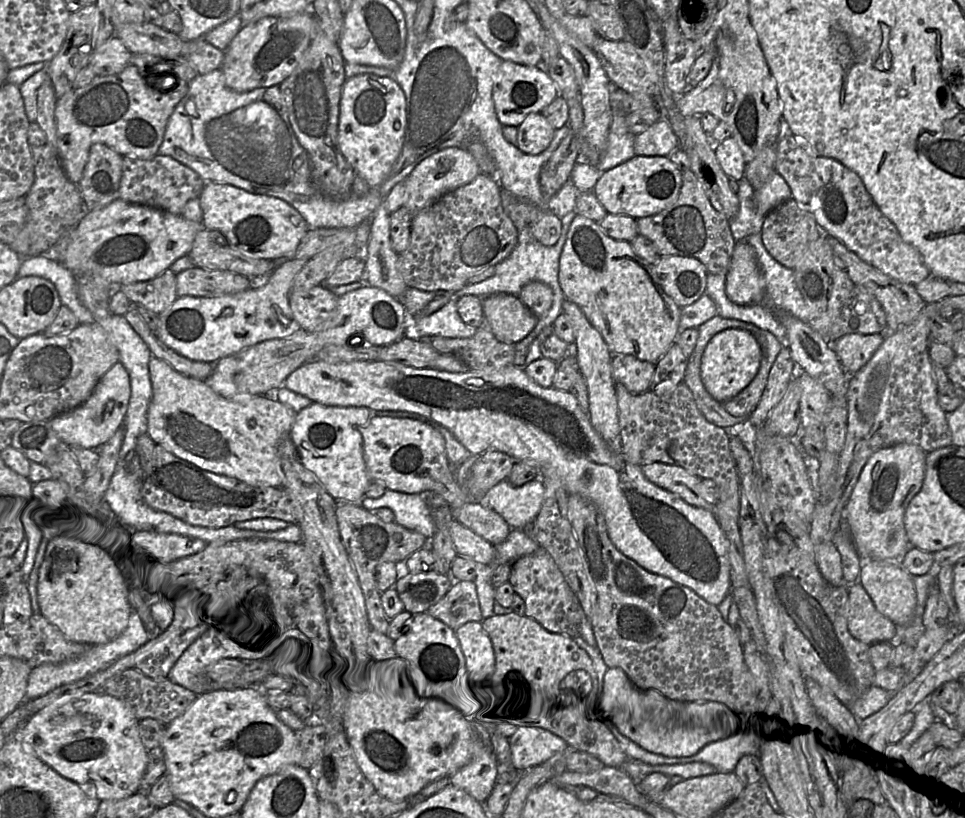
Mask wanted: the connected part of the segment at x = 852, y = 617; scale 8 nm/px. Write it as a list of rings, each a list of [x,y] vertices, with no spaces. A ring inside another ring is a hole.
[[[859,579],[850,583],[848,591],[848,629],[853,637],[871,645],[897,635],[896,625],[877,610]]]

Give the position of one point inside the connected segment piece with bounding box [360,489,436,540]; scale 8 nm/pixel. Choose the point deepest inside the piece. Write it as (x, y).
(411, 511)

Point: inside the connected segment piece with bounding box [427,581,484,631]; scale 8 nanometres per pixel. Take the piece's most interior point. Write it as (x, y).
(460, 605)

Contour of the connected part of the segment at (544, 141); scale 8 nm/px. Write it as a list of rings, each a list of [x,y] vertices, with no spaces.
[[[530,113],[517,129],[516,146],[530,155],[543,152],[552,141],[556,130],[542,113]]]

